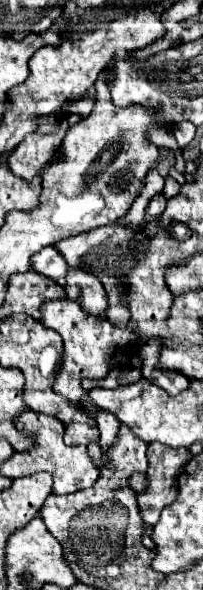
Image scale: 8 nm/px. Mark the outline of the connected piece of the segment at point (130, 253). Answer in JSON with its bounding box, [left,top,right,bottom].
[55,195,165,329]

